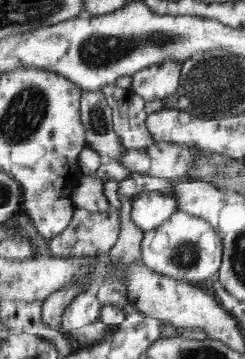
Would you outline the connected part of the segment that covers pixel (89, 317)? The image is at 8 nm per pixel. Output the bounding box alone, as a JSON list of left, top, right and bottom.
[62,290,104,333]

